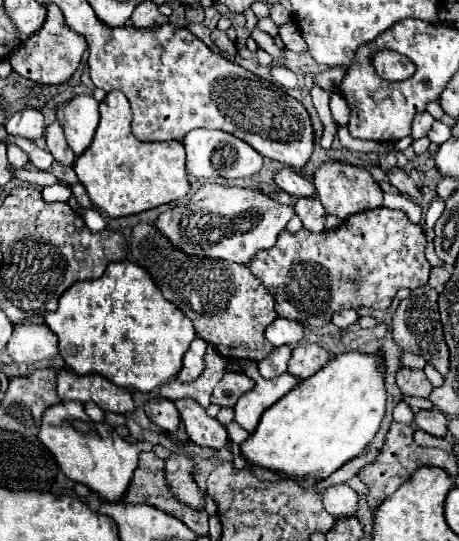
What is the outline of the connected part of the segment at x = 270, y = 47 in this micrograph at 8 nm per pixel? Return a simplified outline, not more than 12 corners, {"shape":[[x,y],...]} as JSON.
{"shape":[[260,29],[252,31],[258,47],[280,59],[280,49],[274,39]]}

